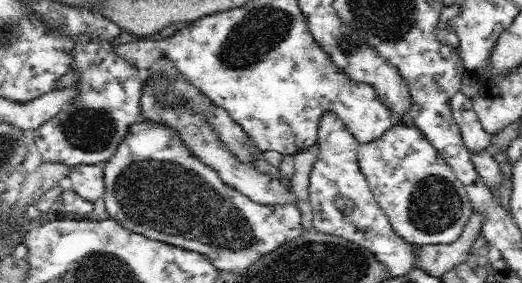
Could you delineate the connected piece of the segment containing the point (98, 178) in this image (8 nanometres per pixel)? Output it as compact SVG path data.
M81 164L73 167L68 177L72 187L84 200L95 203L104 197L106 190L104 169L97 165Z

